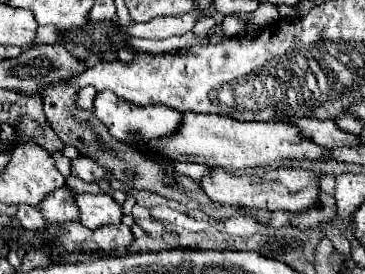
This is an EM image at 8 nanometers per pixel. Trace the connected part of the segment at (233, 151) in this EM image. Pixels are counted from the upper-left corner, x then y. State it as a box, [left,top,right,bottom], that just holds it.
[152,112,324,172]

